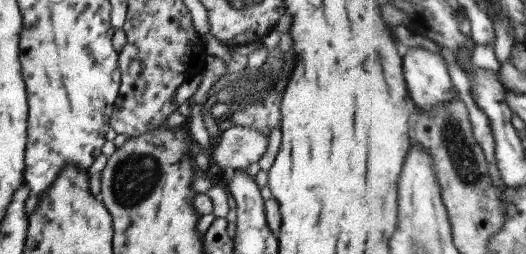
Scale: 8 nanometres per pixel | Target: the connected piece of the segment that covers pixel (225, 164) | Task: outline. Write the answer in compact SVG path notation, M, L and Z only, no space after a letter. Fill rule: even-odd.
M225 123L220 142L217 146L213 144L210 157L214 158L222 173L226 170L228 172L246 171L250 164L258 162L266 154L266 148L268 148L268 137L263 132L252 127L244 128Z

